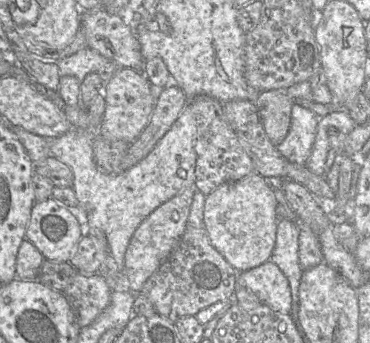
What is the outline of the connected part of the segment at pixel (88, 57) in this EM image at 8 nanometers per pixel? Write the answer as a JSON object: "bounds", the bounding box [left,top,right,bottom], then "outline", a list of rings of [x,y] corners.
{"bounds":[57,47,109,81],"outline":[[[87,47],[57,62],[60,76],[74,76],[82,81],[89,73],[96,73],[109,59]]]}

